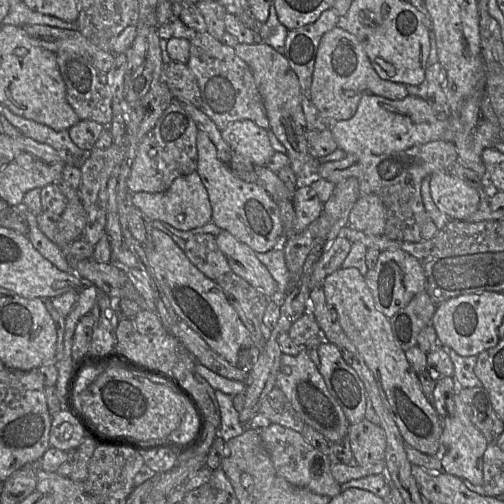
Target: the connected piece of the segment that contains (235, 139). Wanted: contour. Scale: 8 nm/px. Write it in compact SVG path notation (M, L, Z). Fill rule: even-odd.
M237 120L221 131L222 138L232 151L231 171L237 171L239 161L249 161L254 166L265 166L273 156L268 133L251 120Z

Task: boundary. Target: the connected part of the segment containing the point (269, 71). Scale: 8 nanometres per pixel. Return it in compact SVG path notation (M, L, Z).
M239 43L233 48L236 55L252 71L258 92L265 107L270 129L287 150L290 167L297 177L296 187L310 186L311 182L318 176L318 170L315 169L318 161L308 151L306 120L302 109L300 85L296 74L290 68L285 57L265 43Z

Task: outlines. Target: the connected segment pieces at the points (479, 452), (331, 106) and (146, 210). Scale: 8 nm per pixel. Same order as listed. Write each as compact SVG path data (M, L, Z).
M458 392L453 395L453 401L453 413L443 418L443 432L440 447L442 471L460 479L467 479L474 485L482 485L483 455L487 448L488 441L469 419Z
M341 26L325 33L319 43L311 85L311 99L318 111L335 121L348 120L357 111L360 99L365 95L381 96L390 100L402 100L409 95L406 85L382 80L374 71L370 60L358 40Z
M197 171L177 177L166 191L136 192L132 196L132 203L150 219L167 222L183 231L203 226L212 221L208 193Z

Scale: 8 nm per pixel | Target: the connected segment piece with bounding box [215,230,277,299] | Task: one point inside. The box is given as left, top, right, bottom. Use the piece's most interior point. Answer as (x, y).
(242, 260)

